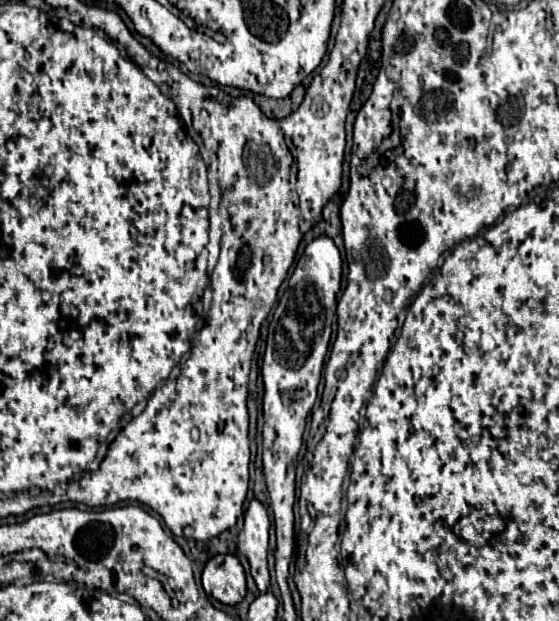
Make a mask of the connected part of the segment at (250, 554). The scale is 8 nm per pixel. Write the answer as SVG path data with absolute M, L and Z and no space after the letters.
M251 500L245 510L245 524L239 532L237 548L243 552L251 564L251 576L261 592L269 588L269 568L267 568L267 550L269 550L269 516L259 500Z

